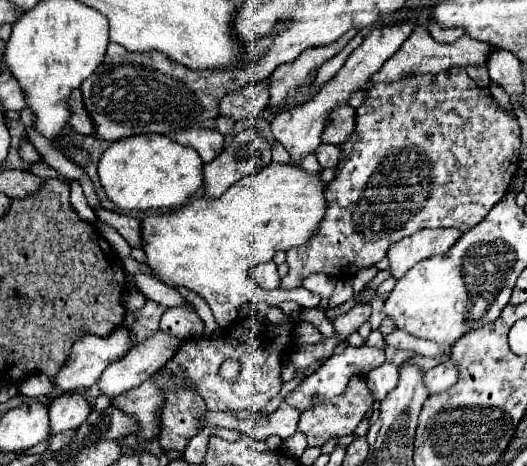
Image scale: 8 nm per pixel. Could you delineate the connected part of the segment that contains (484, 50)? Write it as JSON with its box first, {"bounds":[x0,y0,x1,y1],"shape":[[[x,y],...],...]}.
{"bounds":[372,28,492,82],"shape":[[[416,28],[408,40],[384,62],[384,66],[372,76],[372,82],[392,82],[392,80],[400,80],[406,78],[410,74],[438,74],[442,70],[448,70],[452,66],[486,66],[488,58],[492,54],[492,44],[488,42],[476,42],[468,36],[462,36],[460,40],[452,42],[452,44],[440,44],[436,42],[426,30]]]}

